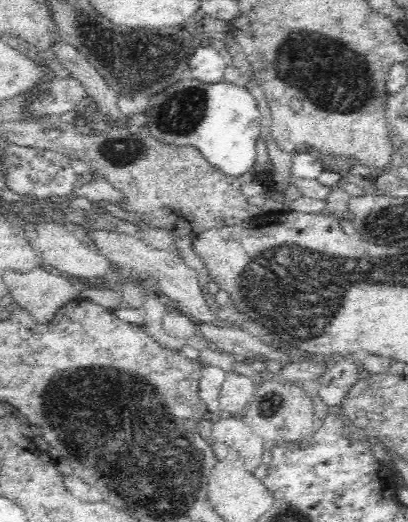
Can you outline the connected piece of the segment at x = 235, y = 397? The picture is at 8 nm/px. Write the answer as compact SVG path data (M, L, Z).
M229 372L219 392L220 412L244 410L253 400L255 388L253 377L244 376L241 372Z

